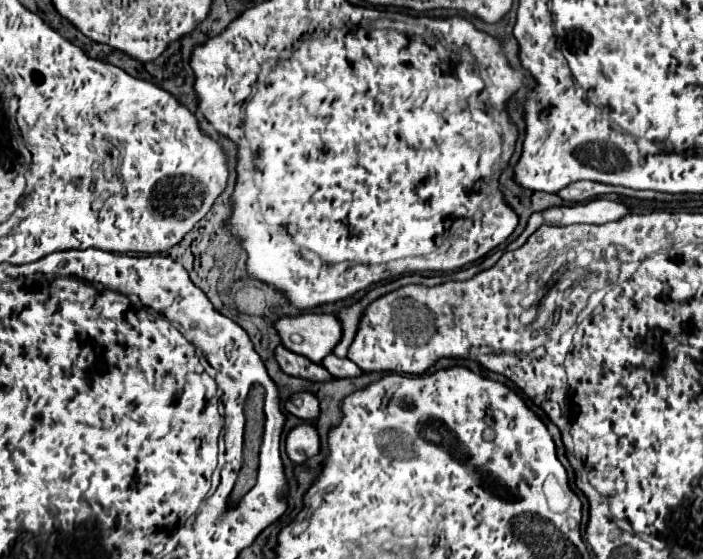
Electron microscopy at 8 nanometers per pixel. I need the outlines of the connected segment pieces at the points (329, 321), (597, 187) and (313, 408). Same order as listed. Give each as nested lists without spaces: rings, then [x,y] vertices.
[[[306,312],[300,316],[286,316],[280,318],[274,326],[288,350],[302,354],[316,364],[334,352],[342,336],[340,320],[328,314]]]
[[[576,182],[576,184],[570,184],[568,188],[562,188],[558,192],[558,196],[566,202],[586,202],[590,198],[596,198],[596,196],[602,196],[602,194],[610,194],[612,192],[612,186],[606,186],[606,184],[596,184],[596,182]]]
[[[298,392],[284,406],[290,414],[302,420],[316,420],[316,416],[320,416],[320,404],[312,392]]]

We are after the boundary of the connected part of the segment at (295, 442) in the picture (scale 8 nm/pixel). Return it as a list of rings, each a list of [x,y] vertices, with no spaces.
[[[300,424],[294,430],[290,430],[290,434],[286,438],[286,452],[288,452],[288,456],[290,456],[290,460],[294,464],[304,464],[308,458],[318,456],[320,454],[320,434],[316,432],[316,426],[312,426],[312,424]]]

